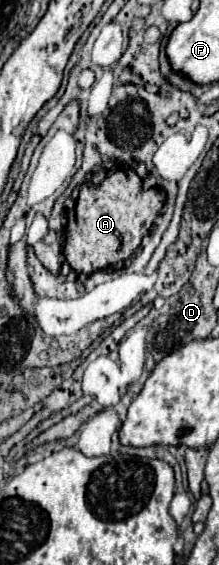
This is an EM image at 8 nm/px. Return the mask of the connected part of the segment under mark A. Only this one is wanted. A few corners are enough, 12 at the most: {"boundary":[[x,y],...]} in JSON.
{"boundary":[[98,171],[80,187],[64,257],[76,273],[126,261],[166,193]]}

